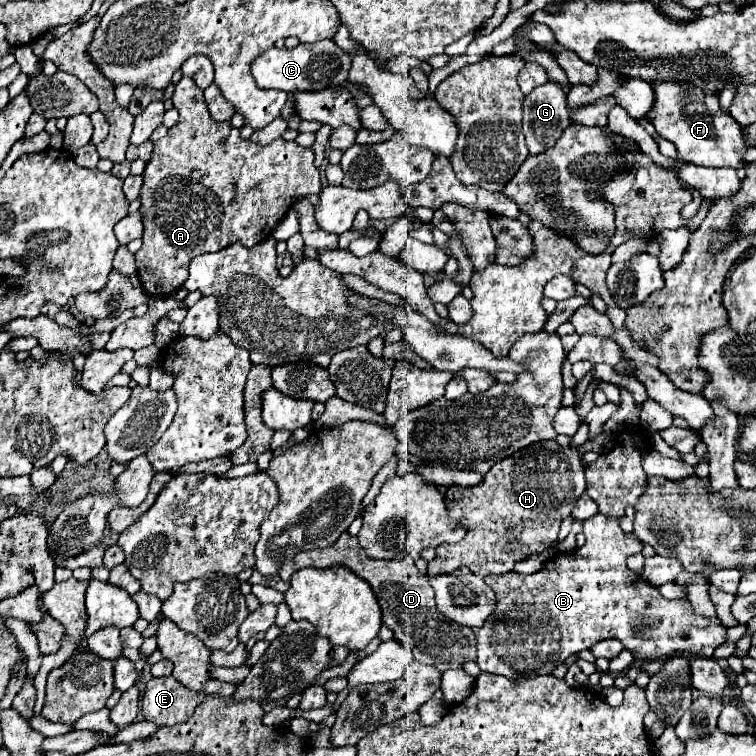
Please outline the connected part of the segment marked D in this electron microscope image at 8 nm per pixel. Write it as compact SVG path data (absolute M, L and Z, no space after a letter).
M352 535L340 537L332 547L302 551L296 553L292 559L284 559L280 563L280 577L288 581L294 571L302 567L332 567L332 565L346 565L358 577L370 583L376 593L376 599L382 607L382 623L394 631L396 639L412 651L412 657L424 665L432 665L438 671L458 669L464 661L476 659L476 639L472 629L452 623L444 619L434 605L434 591L428 583L428 573L418 571L410 557L396 559L396 561L372 561L364 555L364 549L358 545L358 539Z

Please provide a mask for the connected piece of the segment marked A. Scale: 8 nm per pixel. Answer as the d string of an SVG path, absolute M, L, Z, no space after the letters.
M182 77L172 95L174 107L180 113L180 123L168 129L168 135L154 143L154 155L144 171L144 191L140 195L144 217L144 245L136 253L136 267L142 289L150 297L166 297L184 285L188 279L188 263L202 253L214 253L230 243L252 247L268 239L274 225L286 215L298 199L310 193L320 193L322 183L314 167L314 151L300 147L296 141L276 139L272 145L258 145L240 137L240 129L228 121L214 121L204 101L204 91L190 79Z

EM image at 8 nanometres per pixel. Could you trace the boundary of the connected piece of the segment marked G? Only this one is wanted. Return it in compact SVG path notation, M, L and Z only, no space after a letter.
M548 81L526 95L524 137L530 155L538 155L554 147L570 123L572 121L566 107L566 93L558 83Z

